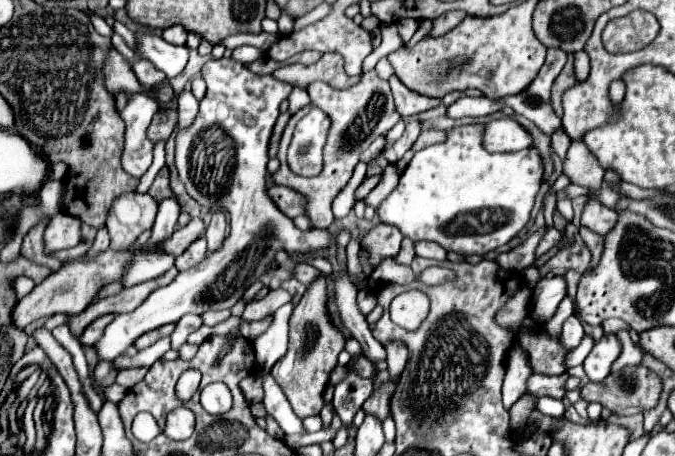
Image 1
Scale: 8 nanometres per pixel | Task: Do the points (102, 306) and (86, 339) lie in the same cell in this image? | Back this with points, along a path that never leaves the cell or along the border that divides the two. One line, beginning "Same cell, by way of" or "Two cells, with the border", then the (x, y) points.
Two cells, with the border (79, 337), (83, 334), (85, 327), (87, 327), (89, 323), (92, 323), (95, 319), (97, 319), (97, 317), (109, 313), (116, 313), (117, 315)

